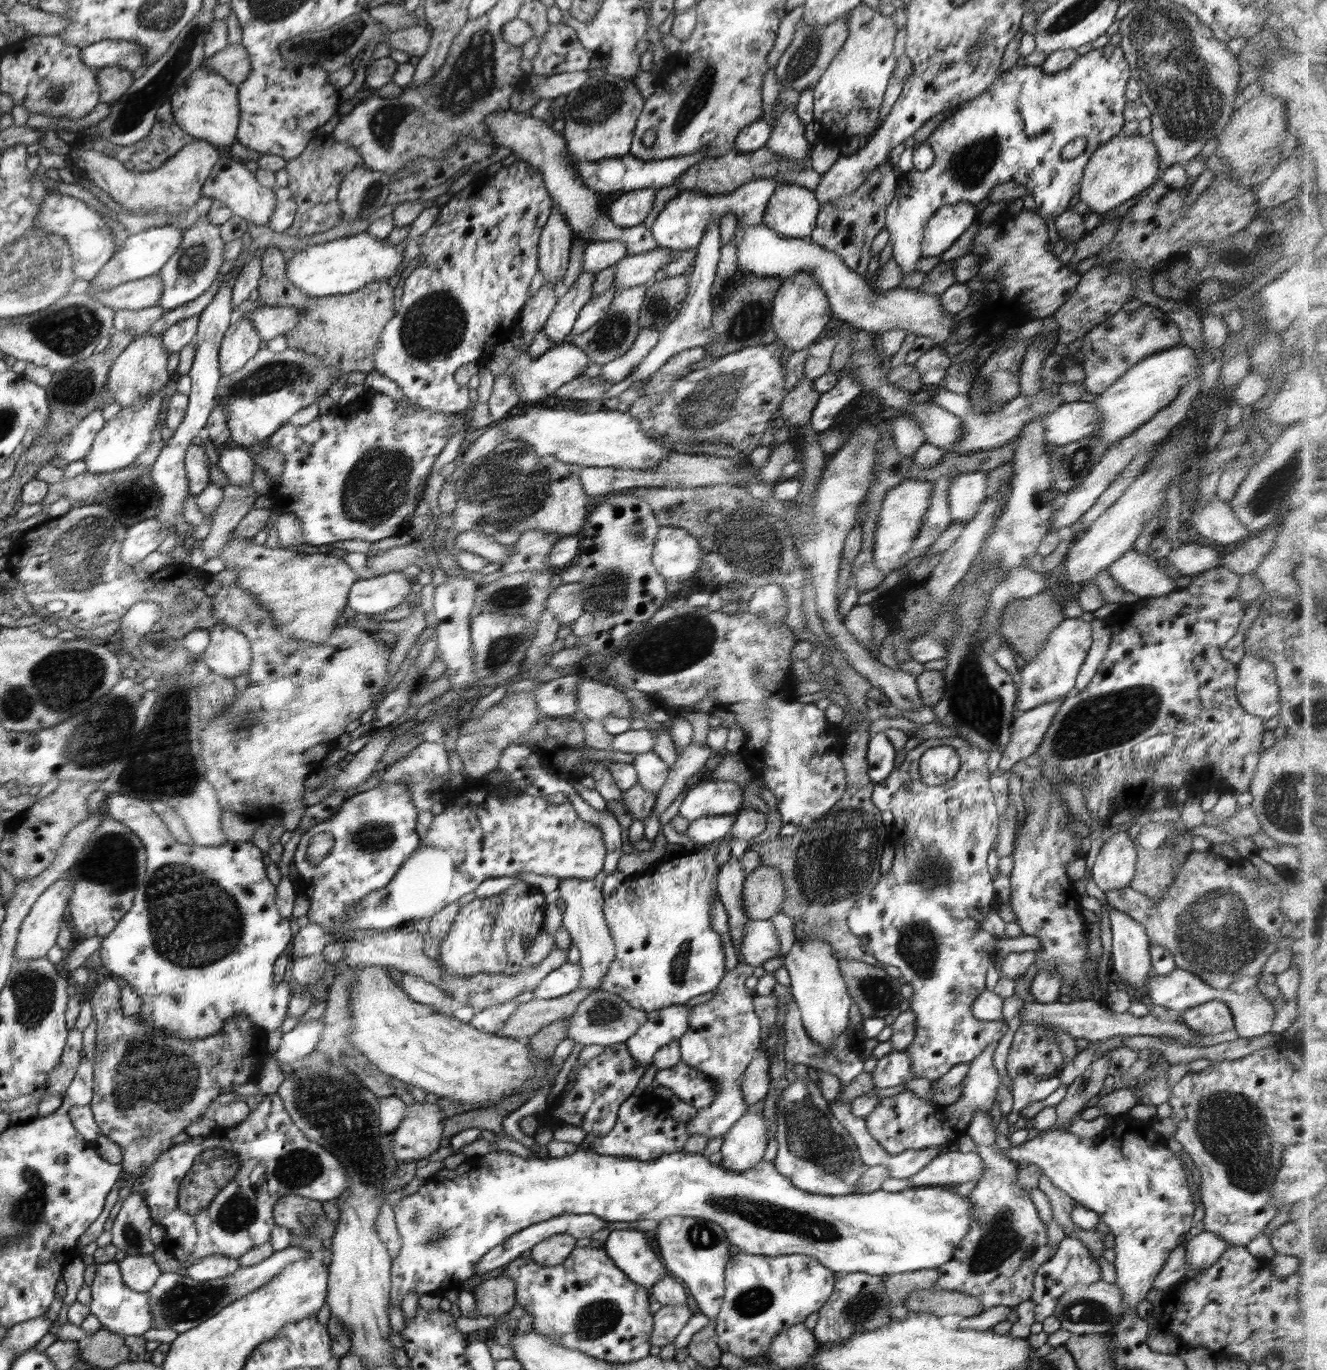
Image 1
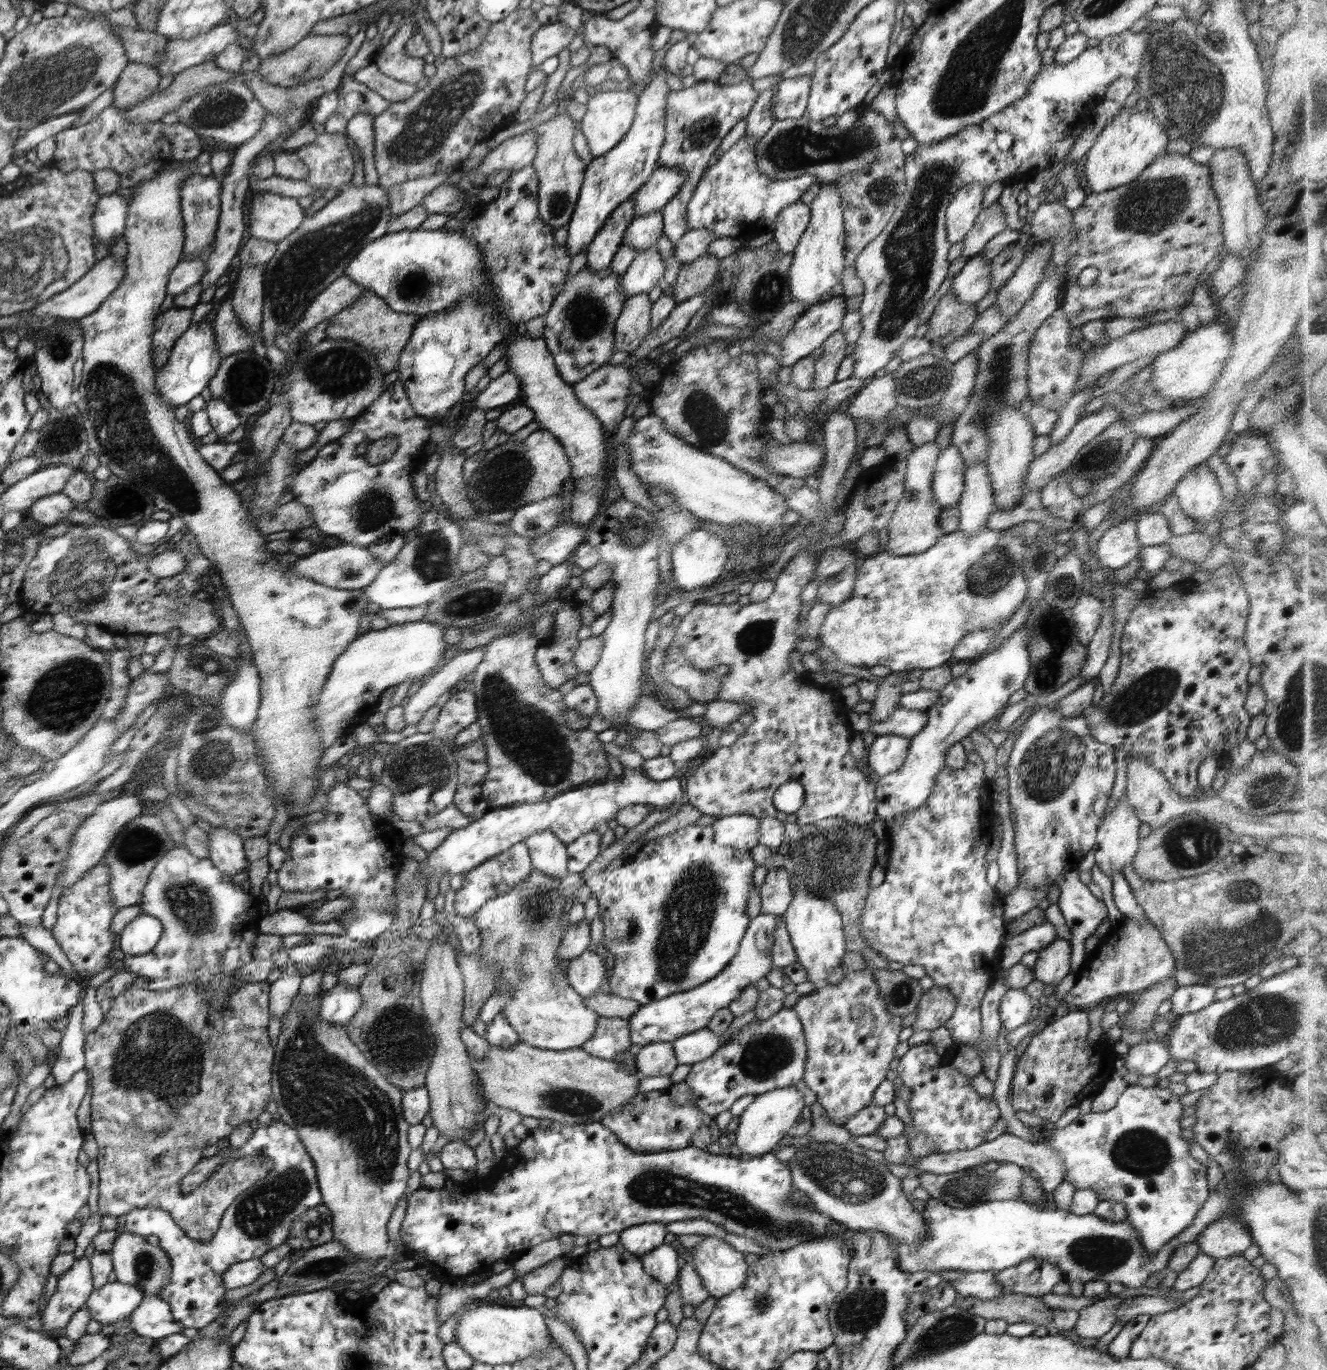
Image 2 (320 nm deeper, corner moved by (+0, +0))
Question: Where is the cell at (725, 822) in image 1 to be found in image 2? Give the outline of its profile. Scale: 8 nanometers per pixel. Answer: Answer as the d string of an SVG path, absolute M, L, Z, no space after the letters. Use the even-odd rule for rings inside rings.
M750 814L720 816L711 824L718 844L751 851L760 838L760 819Z

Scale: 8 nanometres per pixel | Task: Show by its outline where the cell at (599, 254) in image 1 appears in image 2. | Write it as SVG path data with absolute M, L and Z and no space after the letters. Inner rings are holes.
M661 211L636 215L626 228L623 243L629 244L638 252L654 248L663 234Z

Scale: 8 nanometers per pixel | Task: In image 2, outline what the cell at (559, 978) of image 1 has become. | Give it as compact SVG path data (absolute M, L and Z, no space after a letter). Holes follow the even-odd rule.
M590 950L573 958L565 971L570 986L582 998L599 992L607 974L605 960Z

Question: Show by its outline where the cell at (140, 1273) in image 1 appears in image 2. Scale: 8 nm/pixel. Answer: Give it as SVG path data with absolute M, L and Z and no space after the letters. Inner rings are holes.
M114 1281L94 1289L85 1306L91 1320L114 1324L130 1317L144 1302L144 1291L139 1286Z

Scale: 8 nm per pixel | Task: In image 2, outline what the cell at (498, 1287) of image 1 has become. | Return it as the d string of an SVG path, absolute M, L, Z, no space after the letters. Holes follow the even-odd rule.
M550 1239L522 1253L519 1257L511 1260L512 1266L516 1269L516 1274L519 1276L518 1281L528 1271L544 1266L552 1260L556 1260L565 1254L563 1244L559 1239Z

